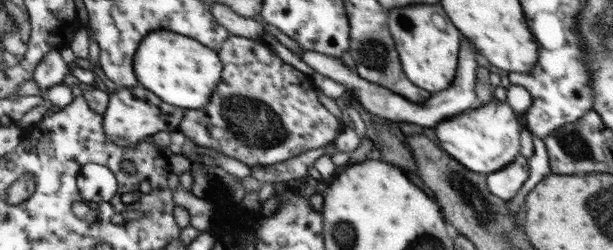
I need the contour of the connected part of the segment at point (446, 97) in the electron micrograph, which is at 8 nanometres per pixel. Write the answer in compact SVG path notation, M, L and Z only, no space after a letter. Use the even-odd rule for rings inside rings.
M462 36L460 45L458 68L450 87L437 94L431 94L424 104L412 103L409 99L358 76L350 67L346 67L340 58L308 50L303 50L303 54L300 58L316 73L319 73L324 77L330 77L330 79L334 79L334 81L337 81L338 83L342 83L342 85L348 89L345 94L345 99L349 99L352 102L359 101L368 113L379 115L380 117L384 117L384 119L389 119L393 122L402 121L414 123L414 125L421 125L422 127L434 128L443 120L466 111L468 107L472 107L472 103L478 101L475 92L477 70L480 67L478 66L478 60L476 59L476 53L478 53L478 51L473 43L470 43L469 39L465 36Z

